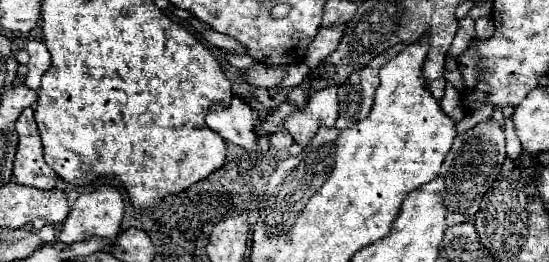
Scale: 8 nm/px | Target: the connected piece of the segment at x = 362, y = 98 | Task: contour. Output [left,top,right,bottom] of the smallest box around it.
[336,43,406,129]

